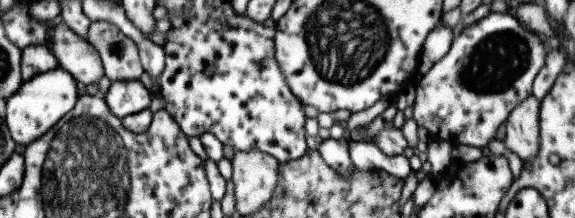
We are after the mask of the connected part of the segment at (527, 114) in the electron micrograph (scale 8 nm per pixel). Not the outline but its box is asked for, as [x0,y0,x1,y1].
[506,96,541,163]

